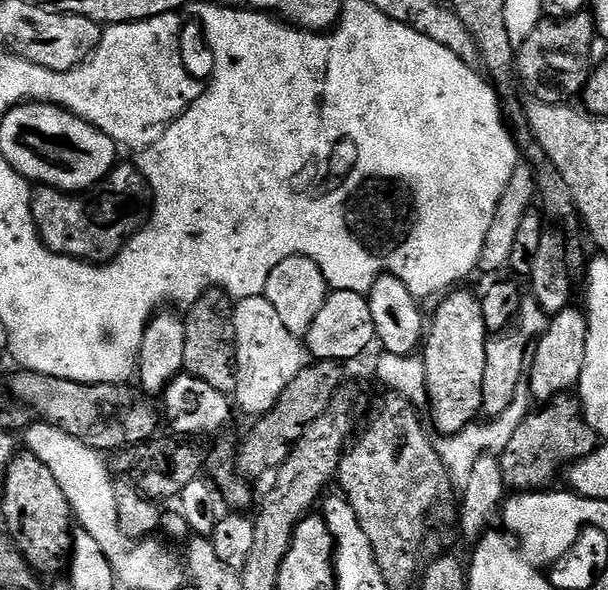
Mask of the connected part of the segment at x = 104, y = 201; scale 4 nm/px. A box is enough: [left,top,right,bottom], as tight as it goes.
[31,166,149,264]

